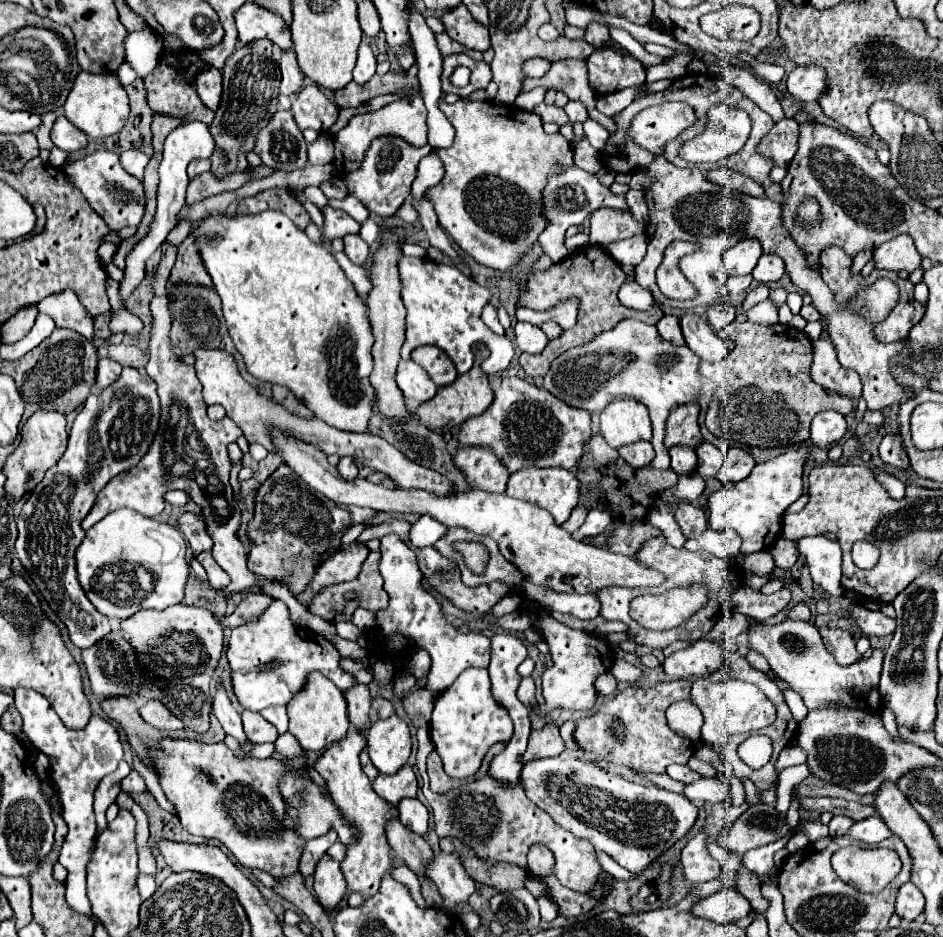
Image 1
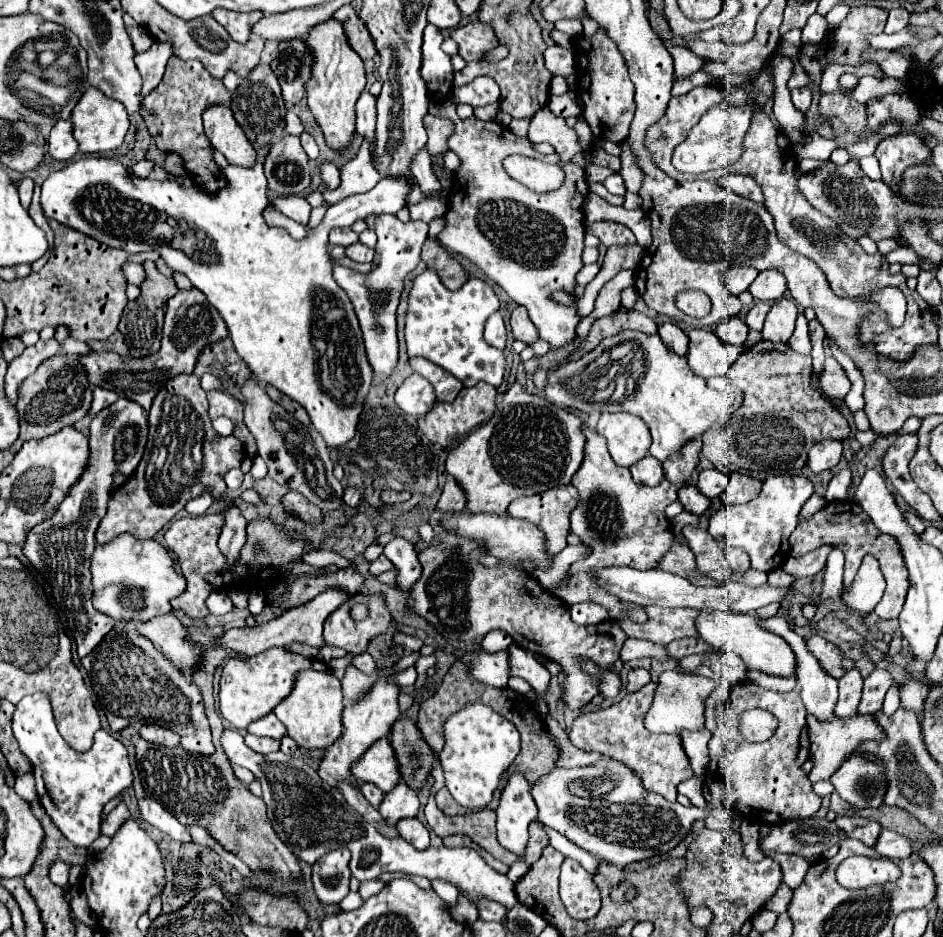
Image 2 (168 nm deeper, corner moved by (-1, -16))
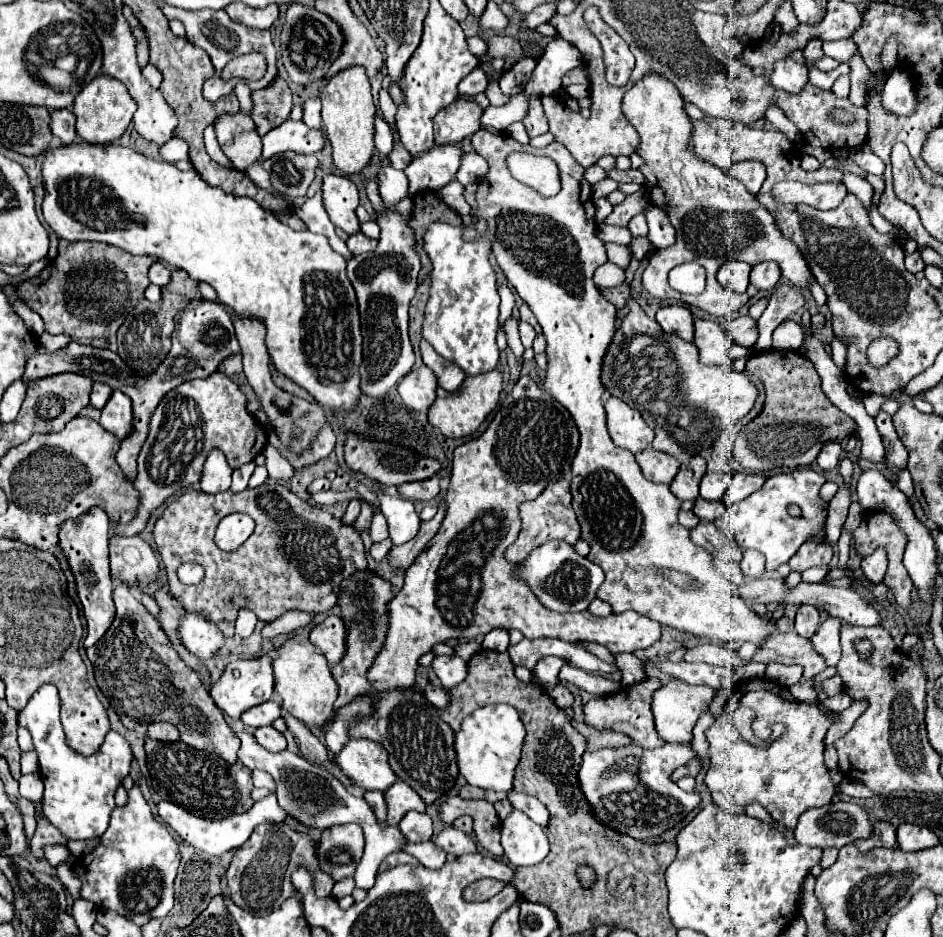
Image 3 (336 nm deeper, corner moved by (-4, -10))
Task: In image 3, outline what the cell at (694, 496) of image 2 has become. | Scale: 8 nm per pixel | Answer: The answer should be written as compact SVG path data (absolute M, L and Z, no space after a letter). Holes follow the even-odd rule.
M698 498L696 506L694 506L694 514L706 522L714 522L716 518L720 518L724 514L724 510L726 510L726 506L722 502L708 502L702 498Z

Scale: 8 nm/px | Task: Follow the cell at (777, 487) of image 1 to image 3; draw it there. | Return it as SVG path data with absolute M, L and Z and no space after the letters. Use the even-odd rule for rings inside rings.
M802 468L802 470L770 476L758 492L750 494L748 500L736 502L730 508L726 508L724 518L716 520L716 526L724 534L732 534L732 538L738 542L740 548L752 548L752 550L762 552L766 556L766 570L772 572L780 564L786 564L798 552L798 548L810 538L816 538L816 542L828 542L826 538L818 538L824 534L824 524L826 524L826 514L828 514L826 512L828 502L820 498L820 488L824 482L826 482L824 474L812 468ZM788 504L798 504L804 516L792 518L786 512Z

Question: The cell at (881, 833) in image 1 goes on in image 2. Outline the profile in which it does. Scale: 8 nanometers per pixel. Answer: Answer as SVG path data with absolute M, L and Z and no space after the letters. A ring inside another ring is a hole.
M881 830L873 850L883 856L883 858L905 858L913 852L913 846L911 846L911 840L905 838L905 836L899 836L897 832L891 832L891 830Z

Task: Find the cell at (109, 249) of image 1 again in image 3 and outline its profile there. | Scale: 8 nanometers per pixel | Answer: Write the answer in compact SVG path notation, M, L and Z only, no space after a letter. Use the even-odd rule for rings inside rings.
M156 262L156 264L152 266L152 270L148 272L148 276L150 276L150 282L152 282L152 284L164 288L164 286L168 286L170 280L172 280L172 270L170 270L168 266L164 266L162 262Z

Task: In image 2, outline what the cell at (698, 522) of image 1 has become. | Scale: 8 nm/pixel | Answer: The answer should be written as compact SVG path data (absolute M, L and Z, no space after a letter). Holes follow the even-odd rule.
M685 526L683 530L683 536L687 538L689 542L689 548L693 550L695 554L695 562L697 562L697 568L701 572L711 572L717 568L717 558L719 558L719 544L713 540L713 536L709 532L703 532L695 526Z

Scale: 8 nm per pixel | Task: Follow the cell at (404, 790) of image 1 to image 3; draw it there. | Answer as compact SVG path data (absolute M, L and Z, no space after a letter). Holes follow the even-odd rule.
M396 780L386 792L384 792L386 804L388 804L388 826L398 826L398 822L404 818L406 812L416 810L416 812L424 812L426 804L422 802L422 798L406 784Z

